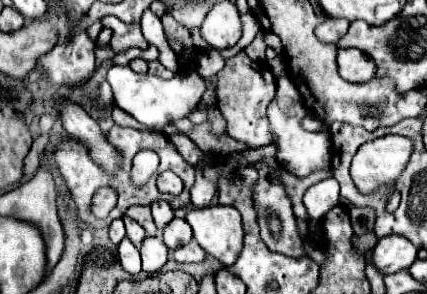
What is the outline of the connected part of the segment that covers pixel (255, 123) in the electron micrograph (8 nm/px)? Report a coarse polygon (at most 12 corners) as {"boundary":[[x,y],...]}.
{"boundary":[[244,51],[218,73],[216,105],[228,135],[272,143],[266,107],[276,79]]}

